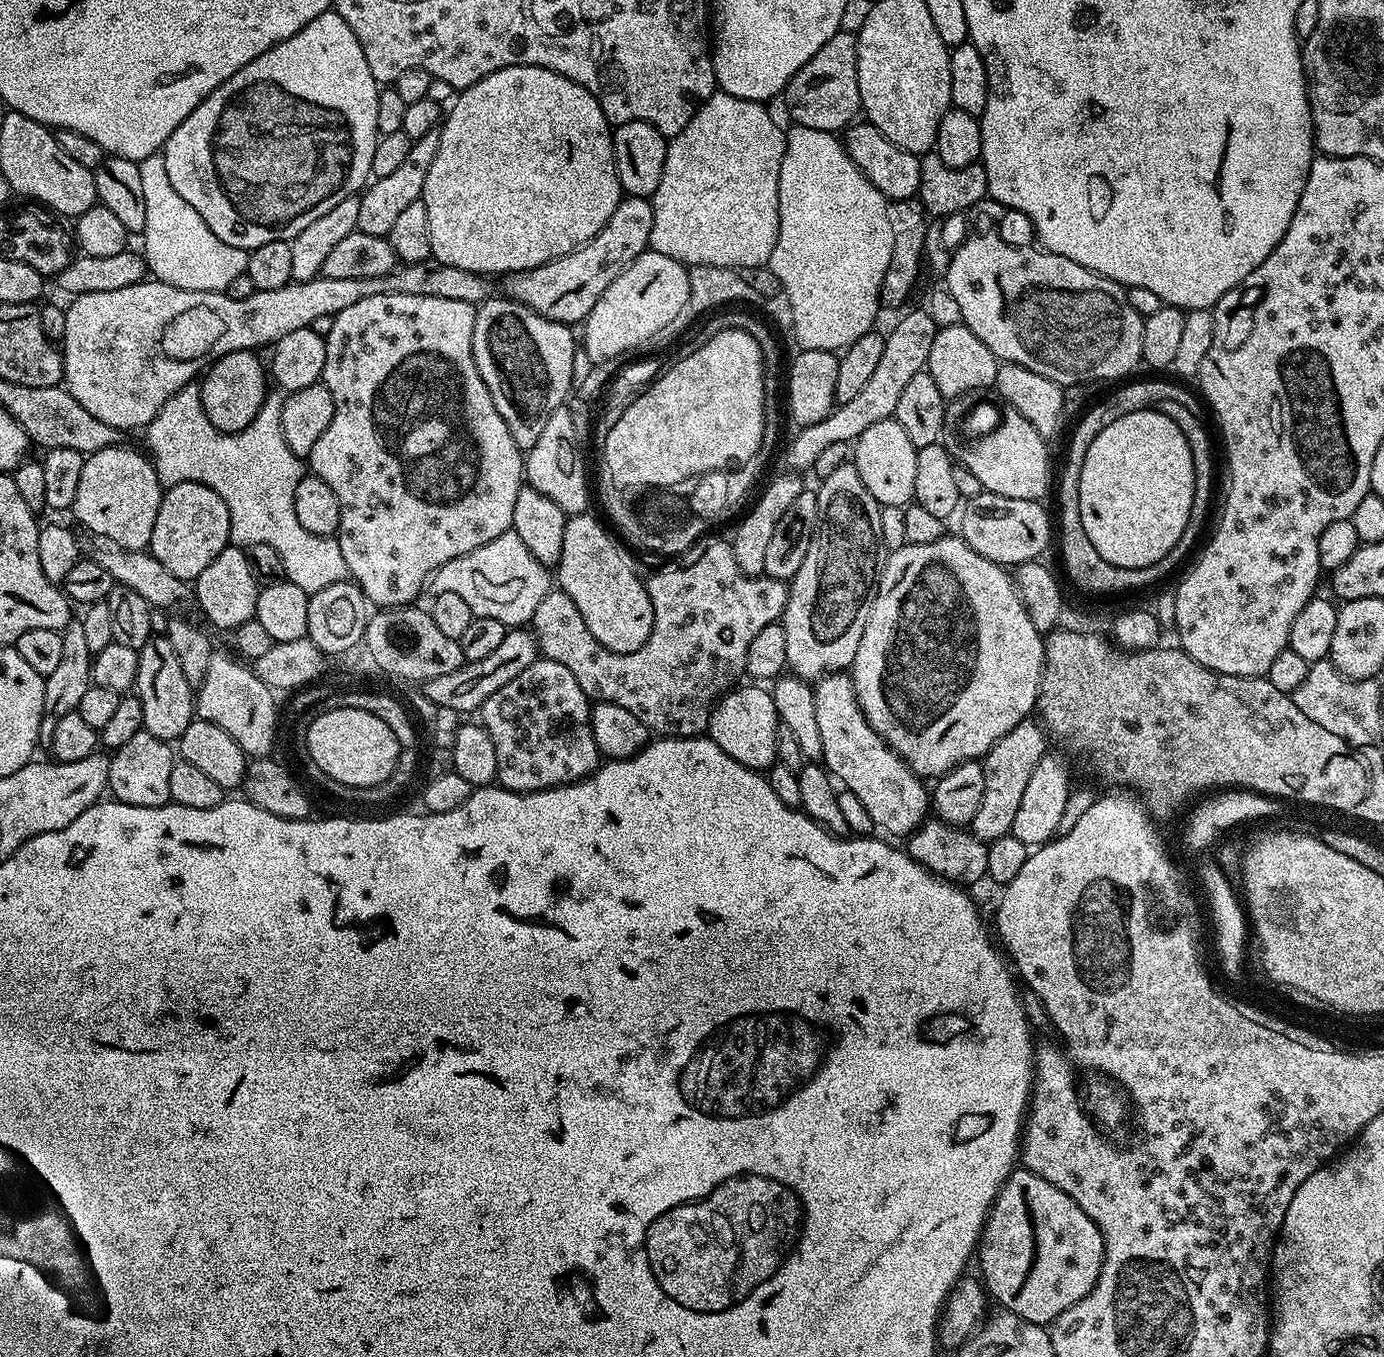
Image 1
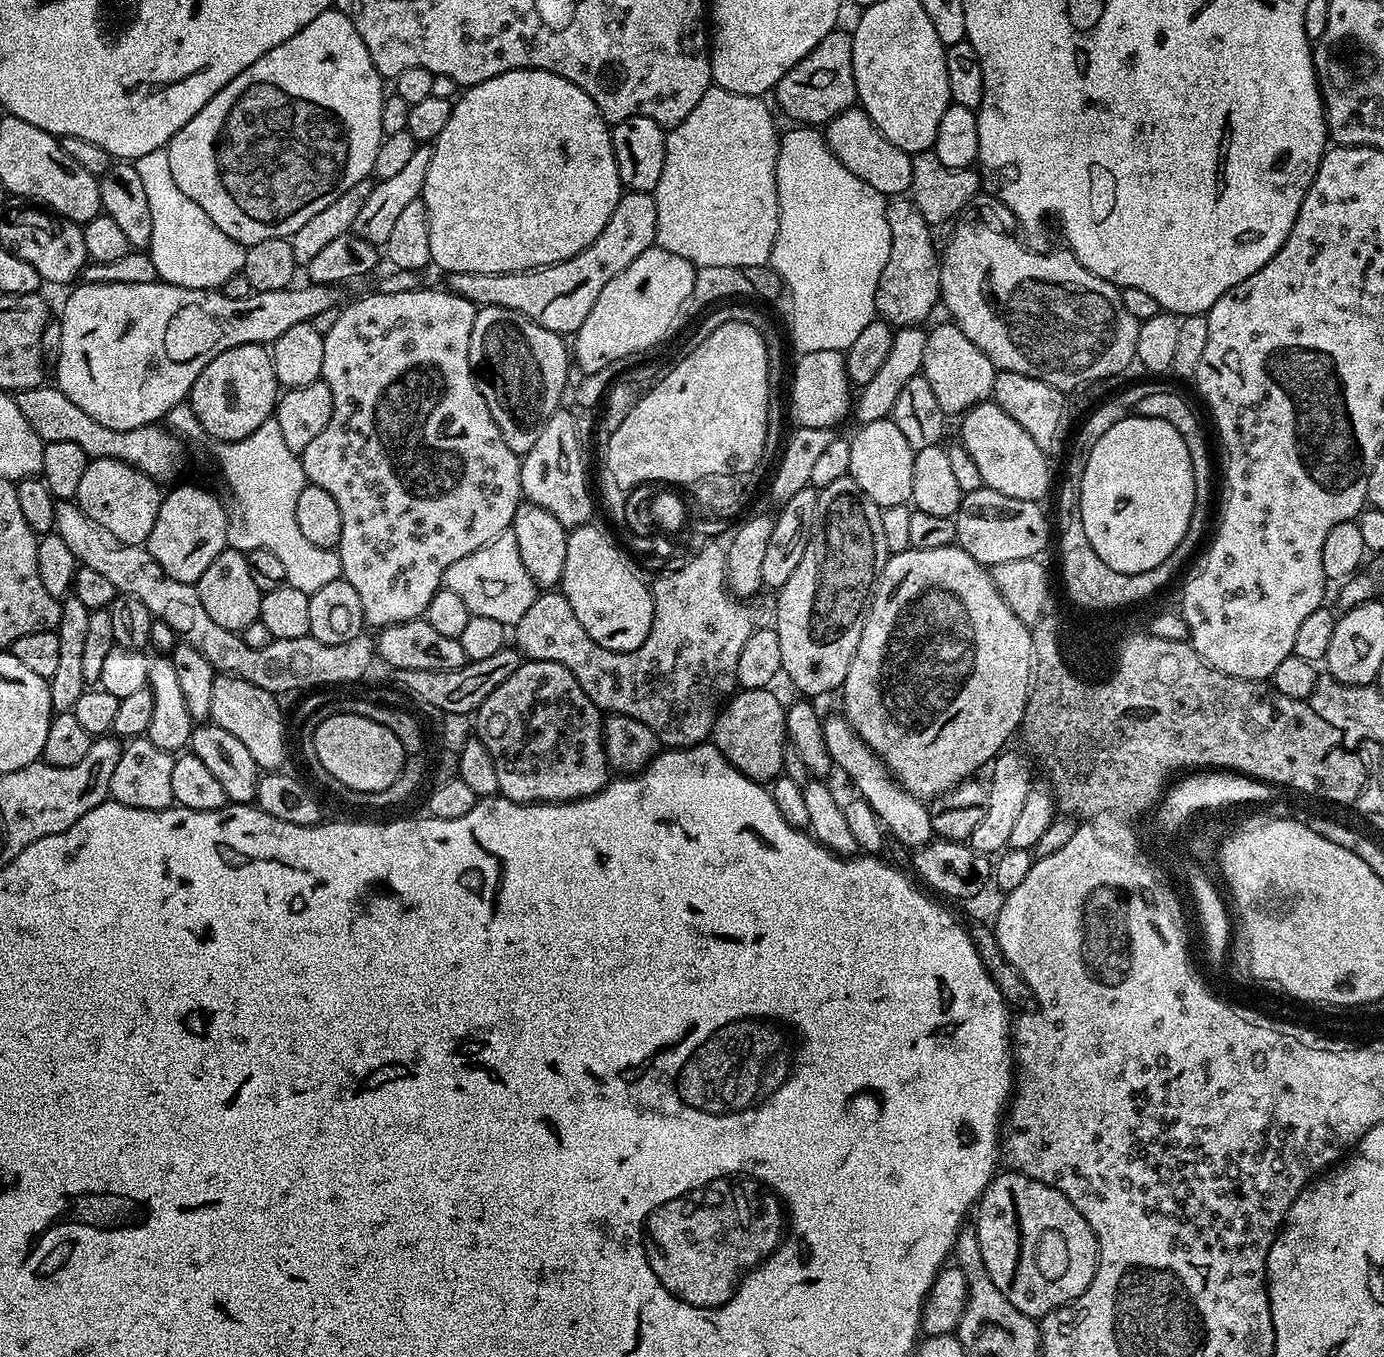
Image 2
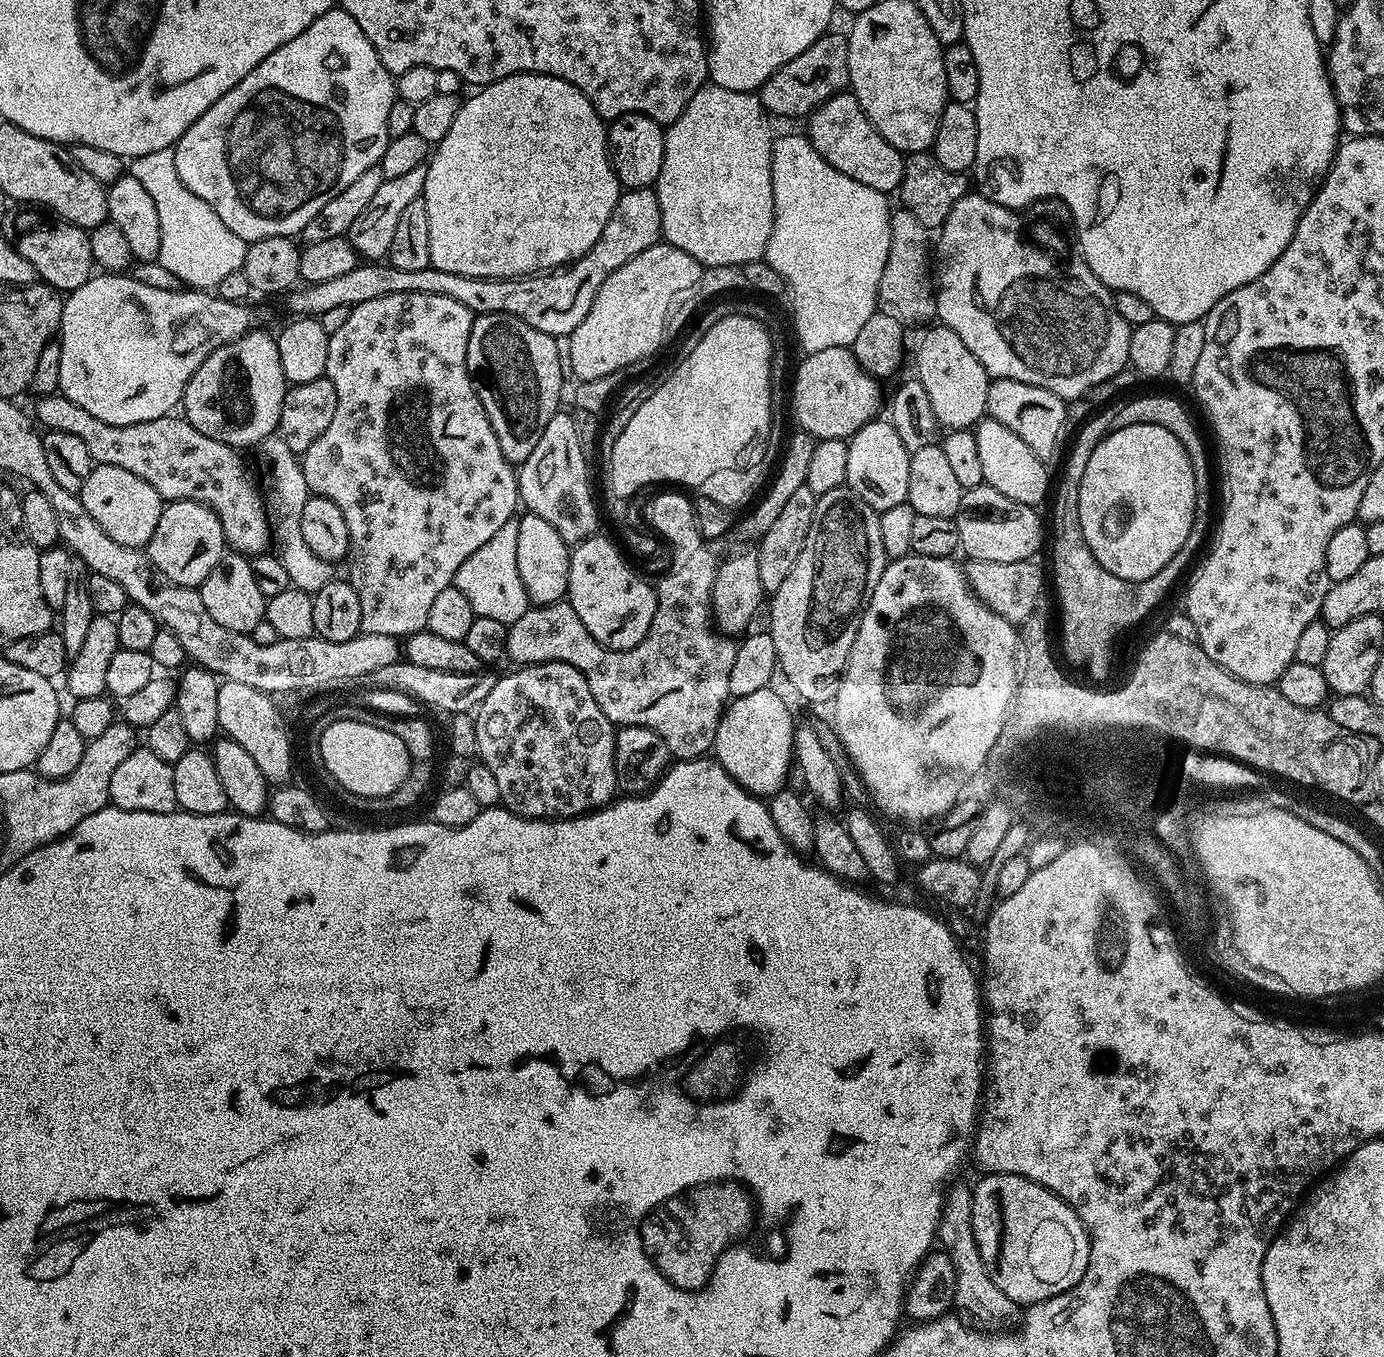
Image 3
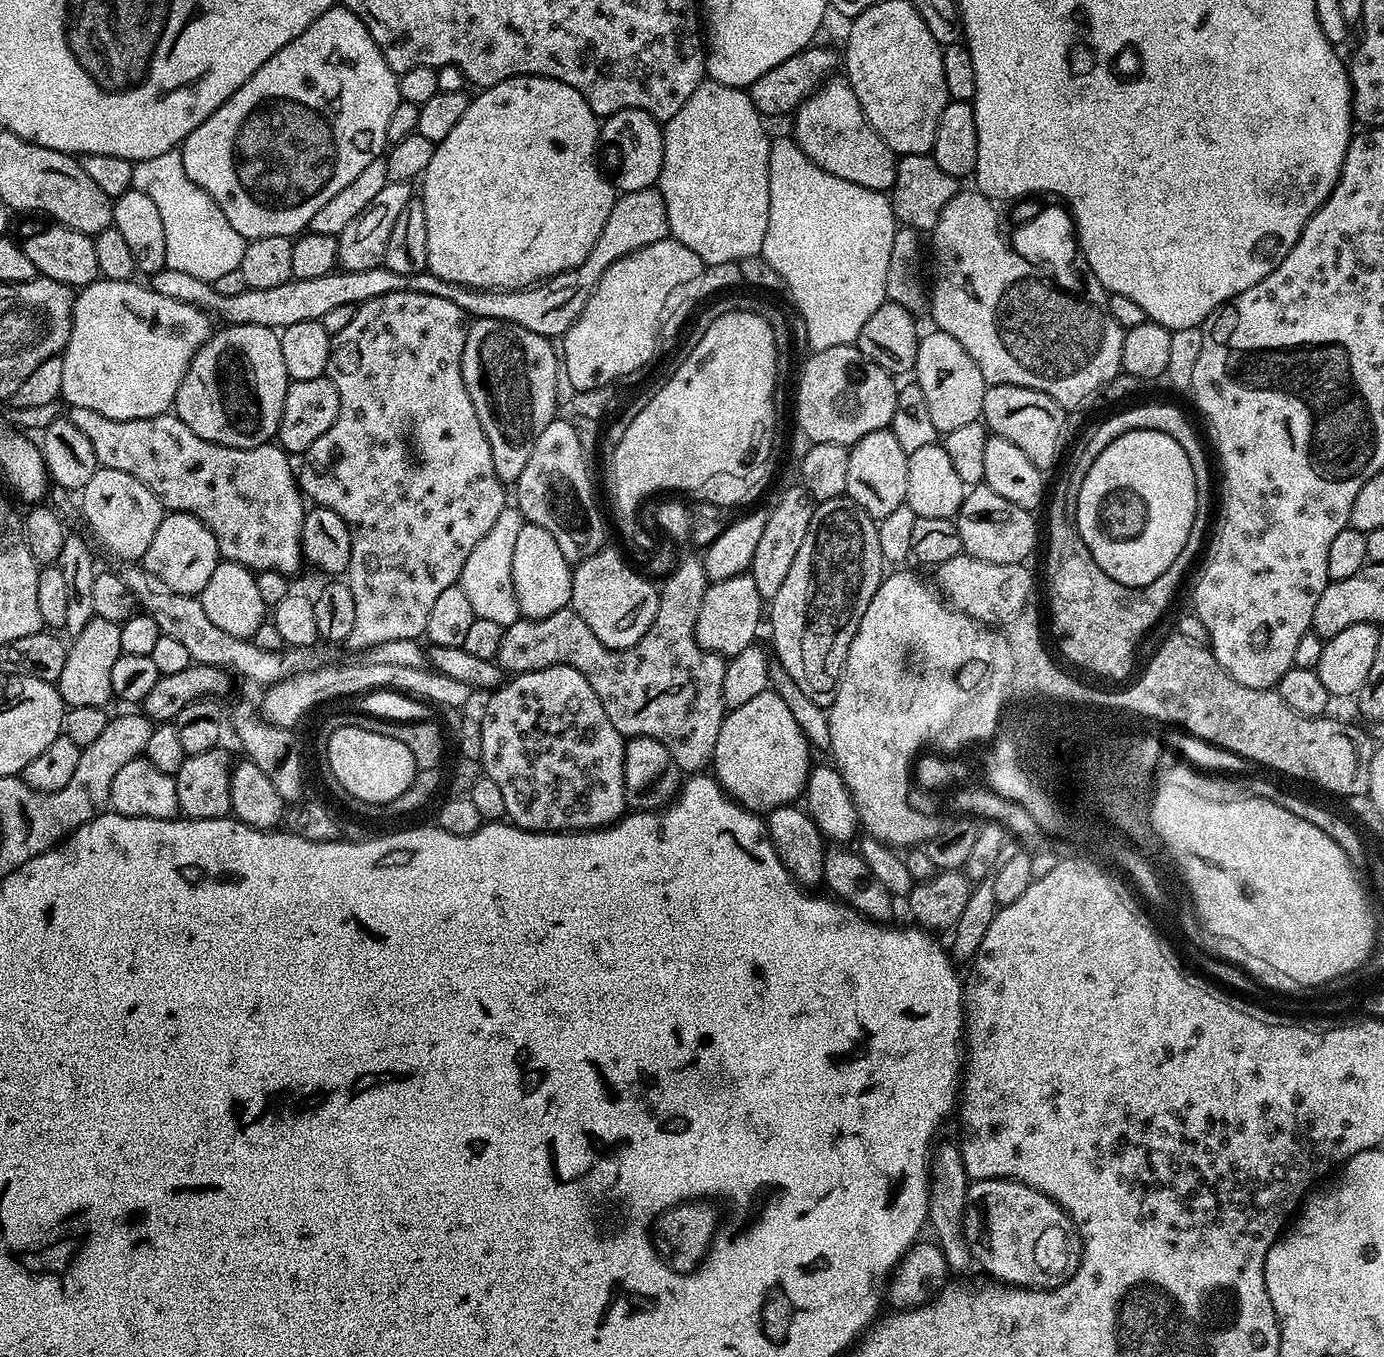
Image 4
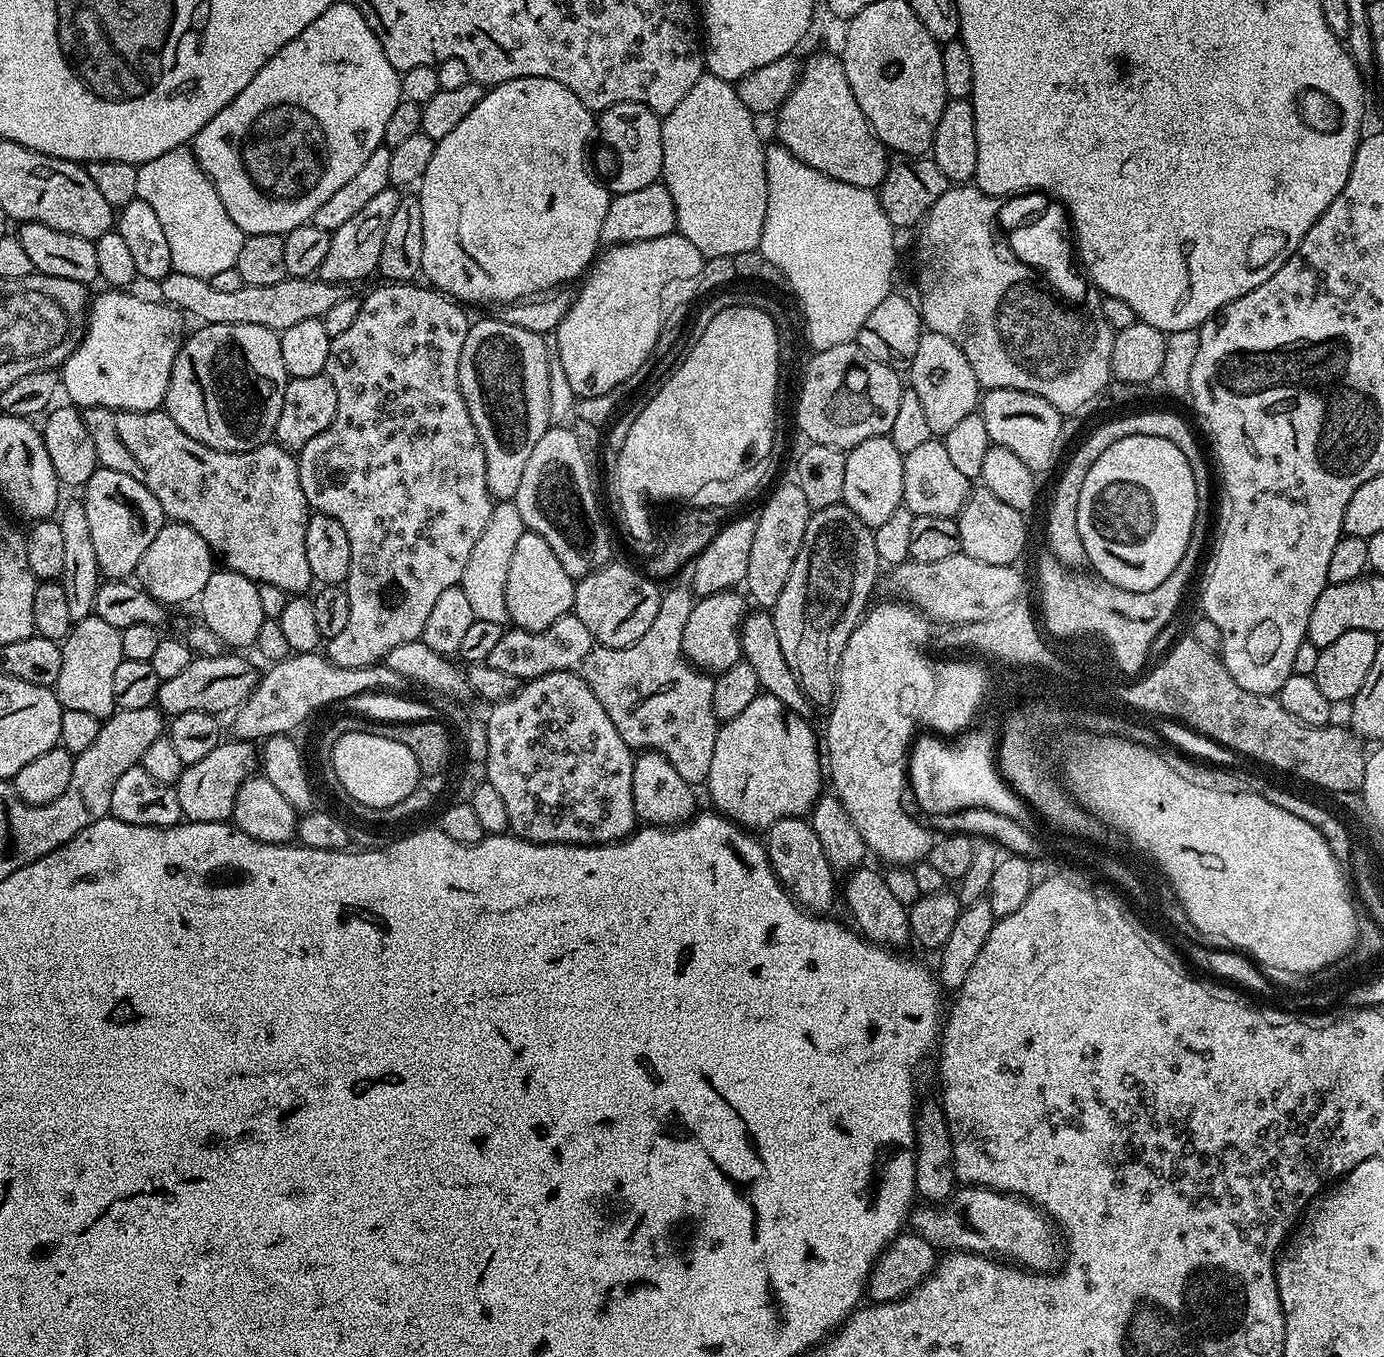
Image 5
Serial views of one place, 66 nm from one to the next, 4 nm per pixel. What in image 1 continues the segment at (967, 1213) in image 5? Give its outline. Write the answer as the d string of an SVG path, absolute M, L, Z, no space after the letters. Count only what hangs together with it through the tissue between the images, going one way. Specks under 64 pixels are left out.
M1017 1167L1006 1178L1006 1182L1000 1187L1000 1192L996 1196L996 1201L992 1203L991 1210L988 1211L988 1221L984 1223L984 1231L980 1233L980 1243L978 1245L978 1260L980 1256L980 1268L984 1271L982 1275L982 1283L991 1299L1000 1303L999 1307L1006 1312L1018 1314L1018 1318L1022 1318L1026 1322L1034 1322L1035 1324L1051 1325L1052 1321L1057 1320L1066 1310L1070 1310L1070 1306L1074 1306L1082 1298L1086 1298L1088 1291L1096 1285L1102 1270L1102 1262L1104 1261L1104 1239L1098 1230L1098 1226L1090 1217L1082 1210L1082 1206L1078 1206L1078 1202L1074 1202L1074 1198L1070 1198L1062 1190L1058 1190L1058 1186L1054 1186L1050 1182L1046 1182L1046 1178L1042 1178L1038 1174L1029 1172L1027 1168Z

